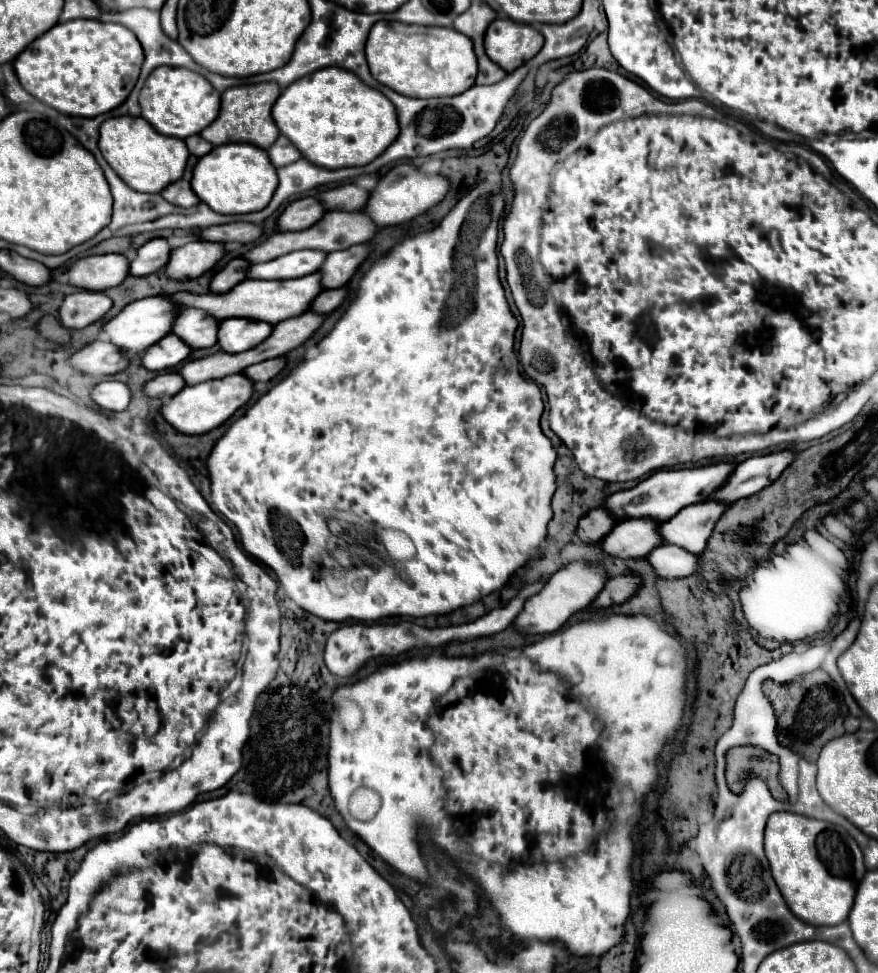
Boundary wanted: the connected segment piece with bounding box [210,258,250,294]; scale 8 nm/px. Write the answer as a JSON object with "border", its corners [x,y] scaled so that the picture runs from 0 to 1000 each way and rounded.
{"border":[[[267,265],[251,280],[246,280],[246,284],[239,290],[239,298],[244,302],[262,300],[271,290],[280,286],[280,273],[285,273],[285,269],[280,269],[278,265]]]}

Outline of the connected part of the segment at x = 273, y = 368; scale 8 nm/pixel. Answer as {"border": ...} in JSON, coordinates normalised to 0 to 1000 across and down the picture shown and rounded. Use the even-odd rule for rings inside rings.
{"border":[[[310,368],[310,370],[303,370],[303,372],[296,372],[296,374],[289,374],[289,376],[280,378],[278,384],[287,393],[305,393],[312,386],[317,386],[323,380],[323,376],[326,376],[323,368]]]}

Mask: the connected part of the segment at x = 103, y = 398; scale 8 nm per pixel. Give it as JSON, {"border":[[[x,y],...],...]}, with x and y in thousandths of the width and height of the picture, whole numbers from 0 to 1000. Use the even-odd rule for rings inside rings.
{"border":[[[123,391],[105,399],[105,411],[121,421],[144,421],[150,411],[150,403],[141,393]]]}

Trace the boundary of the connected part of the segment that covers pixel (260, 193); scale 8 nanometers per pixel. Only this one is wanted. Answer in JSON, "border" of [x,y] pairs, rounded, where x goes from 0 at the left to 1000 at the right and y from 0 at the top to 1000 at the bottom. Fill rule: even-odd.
{"border":[[[278,146],[246,150],[239,158],[226,164],[219,181],[219,195],[223,201],[248,220],[282,220],[301,216],[314,191],[314,173],[310,171],[303,154]]]}

